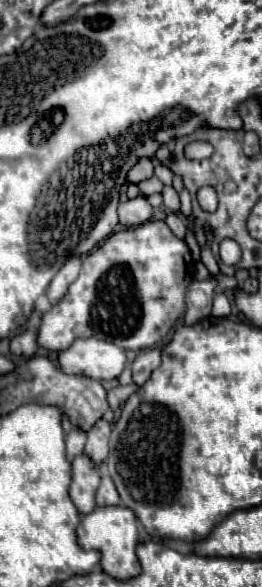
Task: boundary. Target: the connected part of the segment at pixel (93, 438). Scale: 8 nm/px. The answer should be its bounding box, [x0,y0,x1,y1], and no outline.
[84,419,110,465]

